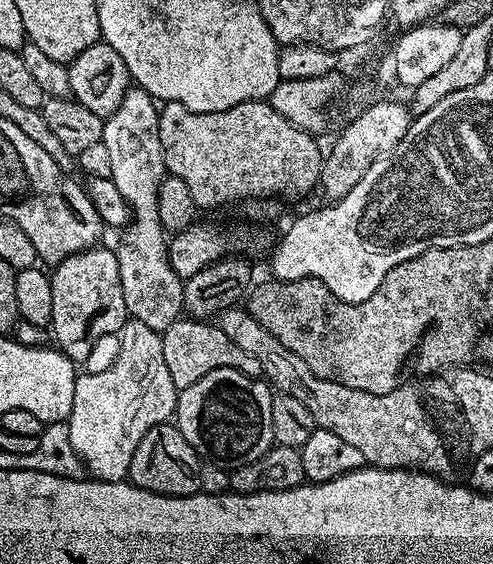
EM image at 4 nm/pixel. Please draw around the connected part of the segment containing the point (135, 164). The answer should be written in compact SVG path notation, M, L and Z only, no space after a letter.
M129 86L126 97L122 97L122 105L118 105L118 109L114 109L114 113L104 119L102 142L110 156L110 179L114 181L118 193L122 193L126 205L132 210L131 220L121 234L124 236L120 239L120 247L115 248L118 273L122 273L122 297L126 301L126 309L131 318L142 321L142 325L150 325L150 329L162 333L175 319L181 318L184 311L184 284L168 260L169 240L158 217L158 185L166 174L162 141L158 137L159 120L157 100L140 87Z

